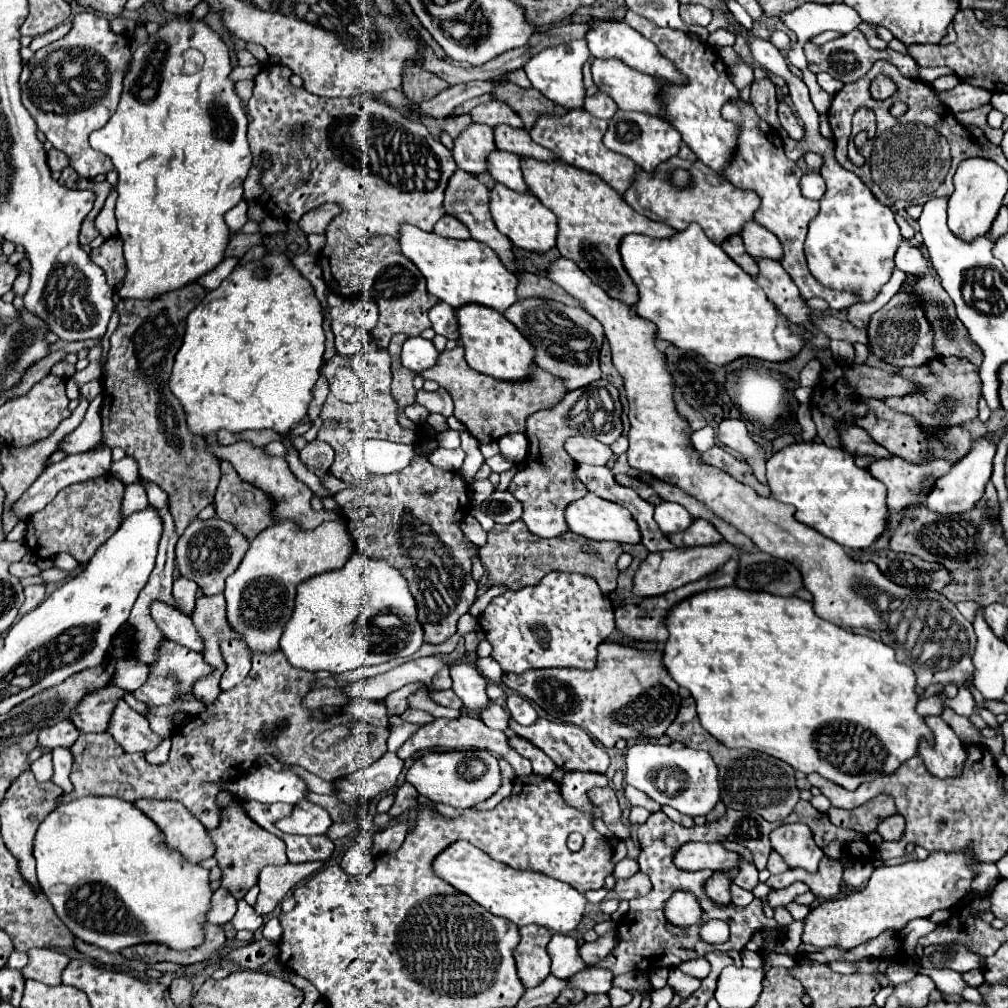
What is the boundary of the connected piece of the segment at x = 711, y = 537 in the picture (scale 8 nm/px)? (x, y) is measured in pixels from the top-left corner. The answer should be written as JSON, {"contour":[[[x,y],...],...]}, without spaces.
{"contour":[[[695,519],[693,525],[685,533],[675,533],[669,535],[669,541],[675,547],[701,547],[701,545],[715,545],[721,543],[723,537],[717,533],[717,529],[705,521],[705,519]]]}

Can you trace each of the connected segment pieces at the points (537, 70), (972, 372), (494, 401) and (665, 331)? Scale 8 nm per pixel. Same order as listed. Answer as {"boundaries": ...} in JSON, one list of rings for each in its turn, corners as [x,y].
{"boundaries":[[[[571,41],[567,45],[557,45],[557,47],[549,47],[541,53],[537,53],[535,57],[529,59],[529,63],[523,67],[527,71],[527,77],[531,81],[531,85],[541,91],[547,99],[555,101],[555,105],[561,105],[565,109],[583,109],[583,101],[585,101],[585,85],[583,85],[583,73],[581,67],[583,63],[589,59],[589,47],[587,41]]],[[[937,357],[927,365],[913,367],[913,369],[905,367],[899,373],[903,377],[917,381],[927,391],[917,395],[905,395],[905,397],[889,397],[885,399],[885,405],[899,413],[913,415],[919,421],[919,425],[923,425],[927,431],[931,429],[939,431],[941,427],[949,427],[949,425],[963,425],[965,421],[971,421],[977,417],[977,399],[981,397],[981,379],[979,379],[979,369],[969,361],[957,359],[957,357]]],[[[461,343],[451,351],[445,349],[433,367],[421,371],[421,377],[437,381],[439,387],[443,387],[453,397],[453,415],[467,427],[467,431],[479,443],[493,443],[503,435],[525,431],[525,421],[529,415],[541,409],[551,409],[565,397],[563,381],[551,377],[537,365],[533,365],[531,377],[521,383],[505,383],[473,371],[465,361],[465,349],[461,349]]],[[[695,223],[679,231],[671,239],[653,239],[645,235],[627,235],[621,241],[621,257],[627,273],[639,287],[639,303],[635,313],[655,325],[657,339],[669,341],[681,351],[693,351],[717,367],[725,367],[735,359],[753,357],[761,361],[781,363],[799,355],[807,341],[807,333],[793,333],[789,321],[767,299],[761,287],[741,267],[733,265],[721,247],[705,237],[703,229]]]]}

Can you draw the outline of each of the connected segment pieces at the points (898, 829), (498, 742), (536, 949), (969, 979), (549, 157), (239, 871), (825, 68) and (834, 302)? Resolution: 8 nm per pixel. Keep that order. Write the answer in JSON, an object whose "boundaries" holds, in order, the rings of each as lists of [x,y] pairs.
{"boundaries":[[[[901,815],[887,817],[879,825],[879,835],[885,841],[899,841],[899,837],[903,835],[903,831],[905,831],[905,819]]],[[[465,715],[465,717],[459,717],[459,719],[435,719],[433,723],[423,725],[417,733],[413,733],[413,735],[401,745],[401,749],[397,749],[397,757],[407,759],[407,757],[411,757],[413,753],[423,751],[423,749],[431,749],[431,747],[445,747],[445,749],[455,749],[455,751],[461,751],[461,749],[485,749],[485,751],[497,753],[499,757],[503,757],[505,761],[509,761],[509,763],[513,765],[513,769],[515,769],[517,775],[529,775],[529,773],[533,773],[531,763],[507,745],[507,737],[505,737],[501,731],[489,729],[489,727],[487,727],[481,719],[477,719],[477,717],[467,717],[467,715]]],[[[525,925],[519,933],[521,941],[513,953],[517,971],[525,987],[535,987],[549,975],[551,959],[547,955],[547,943],[553,933],[541,925]]],[[[973,969],[963,973],[963,979],[970,987],[978,987],[985,981],[983,971],[981,969]]],[[[509,125],[497,127],[495,145],[497,145],[497,149],[519,155],[519,157],[531,157],[537,161],[553,161],[555,159],[555,155],[549,149],[533,143],[533,139],[529,137],[529,133],[525,129],[513,129]]],[[[227,791],[221,793],[221,797],[219,797],[221,825],[217,829],[209,831],[209,835],[213,837],[213,841],[217,845],[215,859],[219,861],[219,867],[223,869],[221,885],[225,889],[229,889],[235,899],[243,899],[247,895],[247,891],[257,883],[259,871],[265,865],[285,865],[287,855],[285,855],[285,843],[279,837],[261,829],[257,823],[253,823],[241,811],[241,805],[235,805],[235,803],[237,803],[237,799],[231,793],[227,793]]],[[[851,31],[851,33],[847,33],[847,35],[843,35],[843,37],[839,37],[839,39],[833,39],[833,41],[829,41],[829,43],[825,43],[825,45],[821,45],[821,47],[817,47],[817,45],[813,45],[813,43],[805,43],[805,55],[807,55],[807,63],[809,63],[809,71],[811,73],[829,73],[831,77],[835,77],[835,79],[839,79],[839,81],[843,81],[843,83],[853,83],[853,81],[857,81],[857,79],[861,79],[861,77],[865,77],[865,73],[871,69],[871,65],[877,61],[877,59],[887,59],[889,63],[893,63],[905,77],[913,77],[913,79],[919,79],[917,77],[917,63],[913,61],[913,57],[909,57],[909,55],[901,55],[901,53],[897,53],[897,51],[893,51],[893,49],[885,49],[885,51],[879,51],[879,49],[871,49],[869,45],[867,45],[867,39],[863,37],[863,33],[861,31]]],[[[735,101],[735,103],[727,103],[723,107],[723,117],[727,121],[737,121],[741,125],[741,133],[739,133],[739,147],[737,147],[737,155],[733,157],[731,165],[725,169],[727,179],[739,187],[739,189],[751,189],[757,191],[759,199],[761,199],[761,207],[755,213],[755,219],[759,225],[763,225],[765,229],[769,229],[771,233],[775,233],[785,249],[785,257],[781,259],[783,269],[793,277],[793,281],[797,283],[797,287],[801,289],[801,295],[805,299],[811,297],[821,297],[829,303],[831,309],[841,311],[841,309],[849,309],[851,305],[859,303],[859,297],[855,293],[849,291],[835,291],[829,289],[825,285],[821,285],[807,267],[805,261],[805,253],[803,253],[803,241],[807,235],[807,227],[811,223],[811,219],[817,217],[819,213],[819,201],[805,199],[801,195],[799,189],[799,179],[803,175],[803,171],[799,169],[799,165],[791,159],[787,159],[787,155],[783,153],[783,145],[777,137],[777,133],[769,127],[767,121],[763,121],[751,103],[743,103],[743,101]]]]}

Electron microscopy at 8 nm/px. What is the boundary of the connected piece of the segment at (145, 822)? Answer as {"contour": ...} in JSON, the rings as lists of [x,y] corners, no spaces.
{"contour":[[[79,797],[61,803],[35,833],[37,877],[57,917],[81,941],[117,953],[139,943],[161,943],[175,951],[195,949],[203,943],[203,927],[211,909],[209,869],[187,863],[175,849],[167,849],[161,829],[133,803],[117,797]]]}

